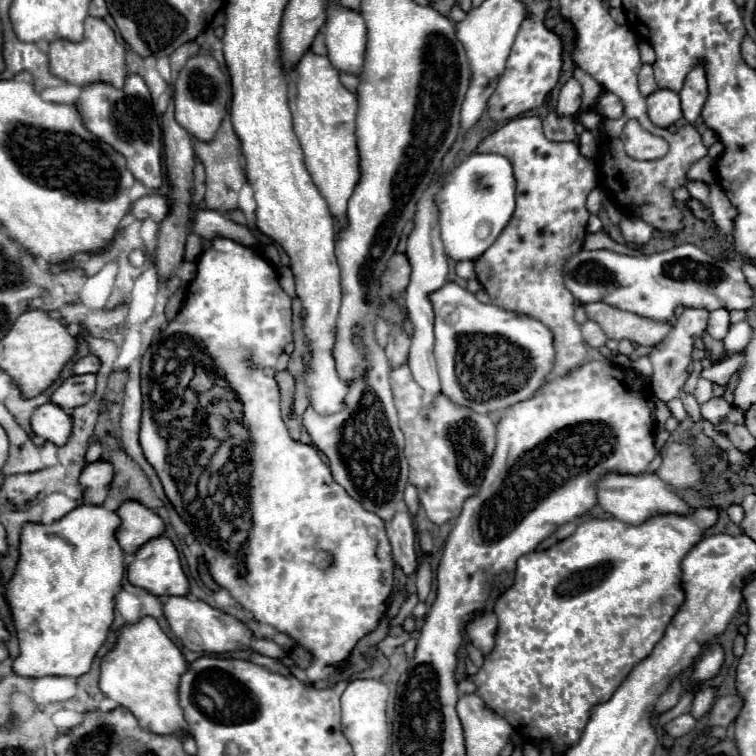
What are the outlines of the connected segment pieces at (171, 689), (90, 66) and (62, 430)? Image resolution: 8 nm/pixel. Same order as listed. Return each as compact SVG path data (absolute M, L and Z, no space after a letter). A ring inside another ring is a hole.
M150 616L142 618L134 626L126 626L120 632L120 638L104 658L100 668L100 690L128 708L142 728L154 734L176 734L186 732L184 712L178 702L178 684L180 676L188 670L180 648L162 632L158 622Z
M86 18L86 30L84 30L84 40L82 42L68 42L68 40L56 40L50 44L50 72L66 80L74 86L88 86L94 82L106 82L114 88L122 88L126 80L126 50L122 44L118 44L112 28L100 20L100 18Z
M48 402L40 408L36 408L36 412L32 416L32 430L36 436L50 440L56 446L62 446L62 444L66 444L66 440L70 438L70 432L72 432L70 412Z

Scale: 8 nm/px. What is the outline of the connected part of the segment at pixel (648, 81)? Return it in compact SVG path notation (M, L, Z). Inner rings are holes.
M644 64L642 70L640 70L640 76L638 76L638 84L640 84L640 92L642 96L650 96L652 92L658 90L658 84L654 80L654 70L650 64Z

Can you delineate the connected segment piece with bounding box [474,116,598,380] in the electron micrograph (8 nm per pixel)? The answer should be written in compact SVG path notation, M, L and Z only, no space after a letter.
M538 116L508 120L502 128L486 136L474 152L506 156L518 184L514 216L502 230L502 236L474 260L474 272L492 304L542 320L542 324L554 332L554 348L558 348L558 360L554 360L554 372L550 372L550 378L554 380L586 360L586 342L580 324L574 320L576 298L564 286L562 268L566 260L584 246L586 222L590 216L586 198L598 184L598 168L592 160L580 156L576 142L546 140Z

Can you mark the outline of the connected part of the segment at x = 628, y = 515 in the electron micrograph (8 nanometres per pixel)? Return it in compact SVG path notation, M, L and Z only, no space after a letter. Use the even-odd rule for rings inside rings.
M608 474L598 484L598 502L600 506L612 514L614 518L626 522L626 524L642 524L658 514L688 514L688 504L678 498L670 486L660 480L656 474L638 474L638 476L618 476Z

